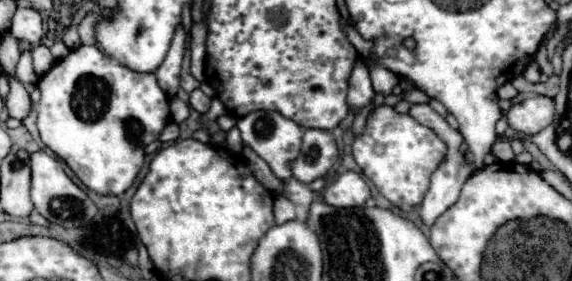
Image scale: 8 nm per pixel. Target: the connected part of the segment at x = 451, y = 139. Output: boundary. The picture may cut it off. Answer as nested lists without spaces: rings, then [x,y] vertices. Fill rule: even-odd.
[[[413,105],[413,107],[409,109],[409,115],[415,117],[421,125],[433,129],[433,131],[439,135],[439,139],[447,145],[447,153],[445,153],[441,165],[433,171],[433,175],[431,175],[431,187],[429,187],[429,191],[427,191],[423,203],[421,203],[421,219],[423,219],[423,223],[425,223],[425,225],[433,225],[435,219],[437,219],[441,213],[445,213],[453,203],[457,203],[457,199],[459,199],[459,195],[461,195],[461,187],[463,187],[463,183],[469,179],[469,175],[473,173],[473,167],[471,167],[471,163],[465,159],[465,155],[463,155],[463,151],[461,151],[461,145],[463,145],[463,141],[465,141],[463,135],[461,135],[457,129],[453,129],[453,127],[447,123],[445,117],[441,117],[435,109],[431,109],[431,105]]]

